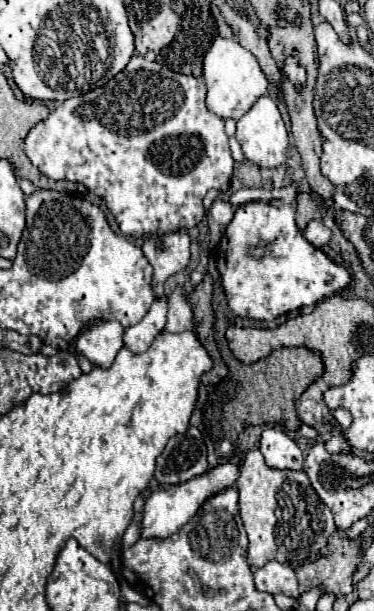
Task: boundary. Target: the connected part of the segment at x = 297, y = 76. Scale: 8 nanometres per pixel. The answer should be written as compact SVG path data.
M291 53L291 57L287 57L285 65L281 67L281 75L287 77L299 91L305 87L307 71L303 69L303 65L299 65L299 53Z

